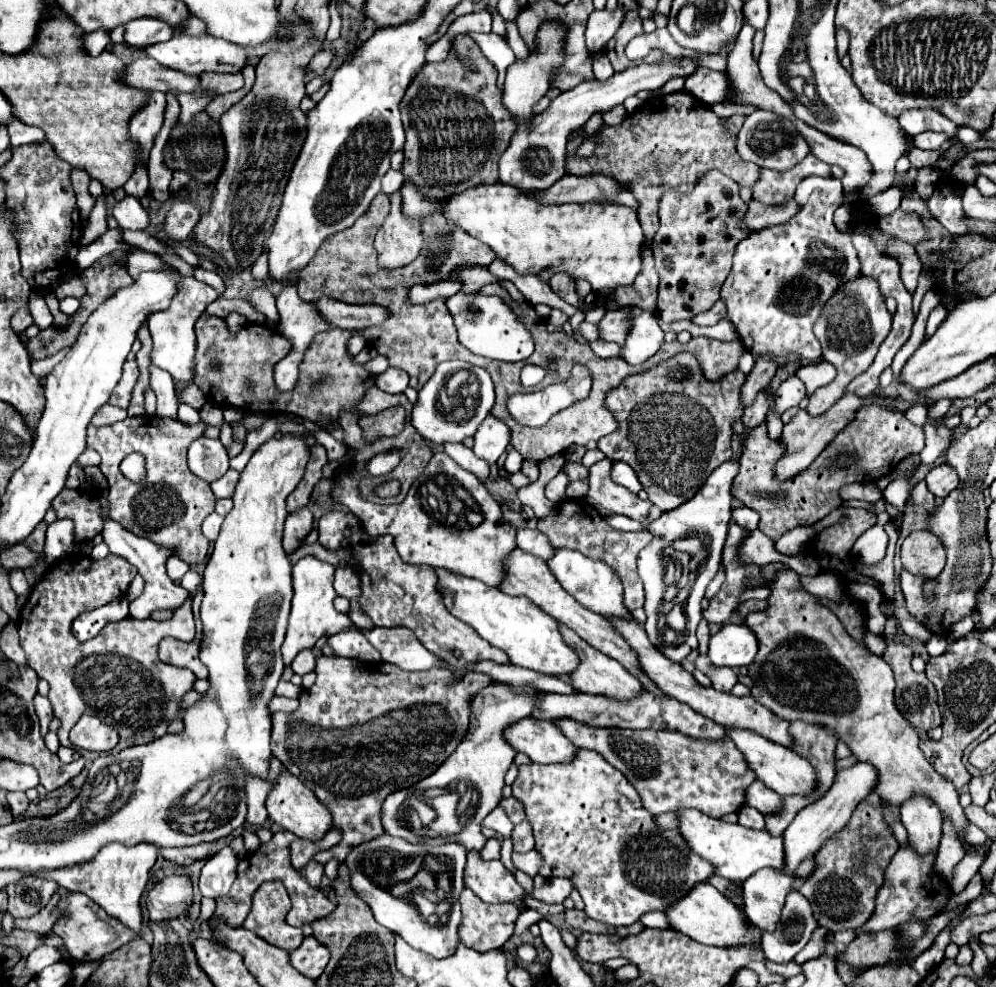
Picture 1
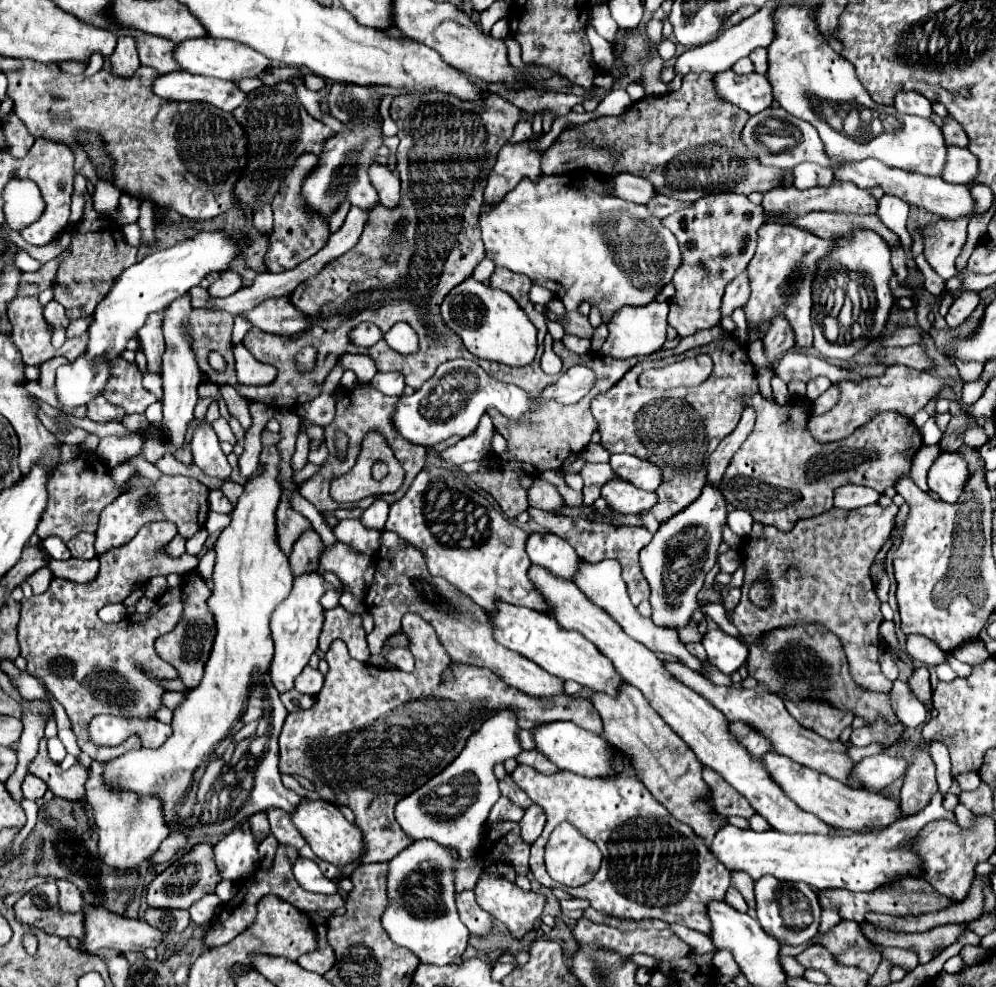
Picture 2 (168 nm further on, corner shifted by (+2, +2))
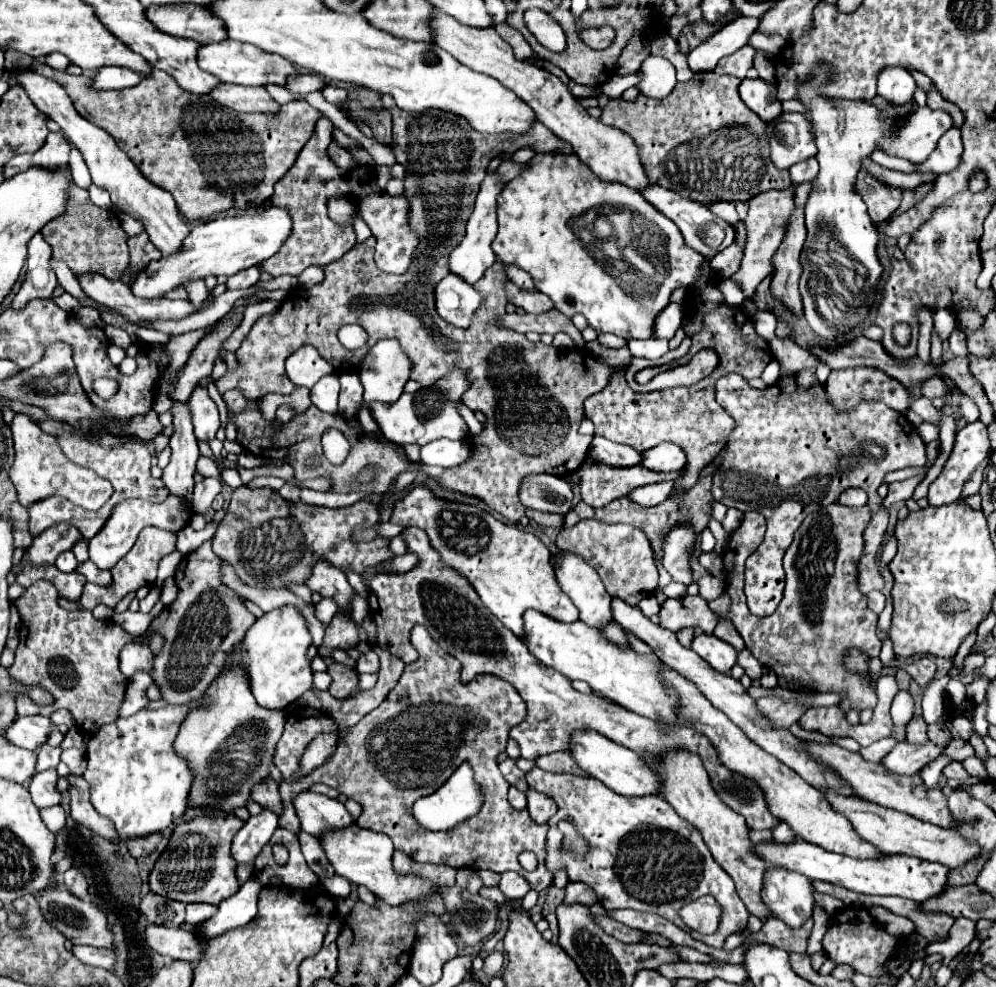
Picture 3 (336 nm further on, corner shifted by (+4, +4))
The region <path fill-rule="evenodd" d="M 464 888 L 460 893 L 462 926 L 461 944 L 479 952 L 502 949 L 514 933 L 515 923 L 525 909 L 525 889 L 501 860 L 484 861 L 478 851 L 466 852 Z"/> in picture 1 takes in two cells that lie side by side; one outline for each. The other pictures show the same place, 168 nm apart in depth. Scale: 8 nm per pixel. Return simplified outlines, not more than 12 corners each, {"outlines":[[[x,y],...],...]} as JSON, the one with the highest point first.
{"outlines":[[[466,852],[464,888],[523,913],[525,889],[501,860]],[[468,889],[458,900],[461,944],[502,949],[518,907],[483,903]]]}

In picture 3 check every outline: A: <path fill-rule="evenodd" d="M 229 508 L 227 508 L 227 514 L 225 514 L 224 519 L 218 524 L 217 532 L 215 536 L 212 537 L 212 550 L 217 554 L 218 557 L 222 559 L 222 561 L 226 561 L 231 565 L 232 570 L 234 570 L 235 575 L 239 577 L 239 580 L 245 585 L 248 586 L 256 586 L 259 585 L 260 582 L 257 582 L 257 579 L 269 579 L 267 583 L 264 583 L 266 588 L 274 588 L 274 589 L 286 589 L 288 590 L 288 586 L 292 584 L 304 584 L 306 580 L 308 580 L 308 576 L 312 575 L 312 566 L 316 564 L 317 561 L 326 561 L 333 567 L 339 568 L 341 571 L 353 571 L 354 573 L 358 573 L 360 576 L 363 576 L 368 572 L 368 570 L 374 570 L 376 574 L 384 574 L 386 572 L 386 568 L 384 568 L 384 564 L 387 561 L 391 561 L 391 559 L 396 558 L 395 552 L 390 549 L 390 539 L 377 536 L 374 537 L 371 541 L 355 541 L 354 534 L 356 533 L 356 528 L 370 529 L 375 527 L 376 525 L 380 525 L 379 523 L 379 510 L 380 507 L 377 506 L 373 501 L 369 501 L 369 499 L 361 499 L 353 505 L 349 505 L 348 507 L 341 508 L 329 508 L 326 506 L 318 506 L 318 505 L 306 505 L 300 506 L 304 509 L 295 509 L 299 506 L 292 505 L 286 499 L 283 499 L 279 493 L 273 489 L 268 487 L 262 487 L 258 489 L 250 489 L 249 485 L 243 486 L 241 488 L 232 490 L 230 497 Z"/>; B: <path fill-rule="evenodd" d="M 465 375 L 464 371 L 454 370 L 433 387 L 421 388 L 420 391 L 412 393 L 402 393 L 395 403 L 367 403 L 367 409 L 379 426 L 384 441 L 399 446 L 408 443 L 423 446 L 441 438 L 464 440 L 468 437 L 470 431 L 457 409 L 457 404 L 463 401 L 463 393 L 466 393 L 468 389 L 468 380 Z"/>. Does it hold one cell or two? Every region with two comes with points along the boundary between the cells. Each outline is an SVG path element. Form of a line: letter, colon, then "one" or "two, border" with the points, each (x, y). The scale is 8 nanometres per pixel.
A: one
B: one

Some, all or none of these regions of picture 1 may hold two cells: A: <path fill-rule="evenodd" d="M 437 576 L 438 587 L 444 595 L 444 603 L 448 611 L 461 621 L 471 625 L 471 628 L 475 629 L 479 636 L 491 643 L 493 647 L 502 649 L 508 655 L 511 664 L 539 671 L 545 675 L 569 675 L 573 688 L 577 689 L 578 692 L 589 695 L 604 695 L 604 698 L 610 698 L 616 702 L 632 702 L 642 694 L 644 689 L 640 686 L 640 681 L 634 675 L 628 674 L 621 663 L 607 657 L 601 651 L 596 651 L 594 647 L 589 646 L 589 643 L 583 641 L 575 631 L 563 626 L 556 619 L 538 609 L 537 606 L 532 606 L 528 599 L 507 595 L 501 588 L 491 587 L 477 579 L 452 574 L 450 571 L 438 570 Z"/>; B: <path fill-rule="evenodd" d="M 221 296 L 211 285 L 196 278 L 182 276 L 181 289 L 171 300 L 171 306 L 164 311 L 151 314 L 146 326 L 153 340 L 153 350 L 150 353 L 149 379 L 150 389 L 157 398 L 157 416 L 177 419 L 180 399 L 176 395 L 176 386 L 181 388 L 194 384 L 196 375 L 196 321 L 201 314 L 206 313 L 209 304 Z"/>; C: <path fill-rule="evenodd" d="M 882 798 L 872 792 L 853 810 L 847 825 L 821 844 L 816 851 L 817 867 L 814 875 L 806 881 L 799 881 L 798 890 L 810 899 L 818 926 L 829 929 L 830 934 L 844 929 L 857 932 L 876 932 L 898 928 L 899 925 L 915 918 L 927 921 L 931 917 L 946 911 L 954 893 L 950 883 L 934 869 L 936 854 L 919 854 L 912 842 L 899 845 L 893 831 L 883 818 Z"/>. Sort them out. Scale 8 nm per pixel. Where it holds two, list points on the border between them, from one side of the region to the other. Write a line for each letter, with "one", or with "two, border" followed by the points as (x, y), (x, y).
A: two, border (560, 624), (561, 636), (577, 652), (579, 658), (577, 668), (570, 676)
B: two, border (150, 362), (165, 369), (177, 384)
C: two, border (900, 845), (883, 871), (883, 883), (877, 893), (873, 913), (857, 930)

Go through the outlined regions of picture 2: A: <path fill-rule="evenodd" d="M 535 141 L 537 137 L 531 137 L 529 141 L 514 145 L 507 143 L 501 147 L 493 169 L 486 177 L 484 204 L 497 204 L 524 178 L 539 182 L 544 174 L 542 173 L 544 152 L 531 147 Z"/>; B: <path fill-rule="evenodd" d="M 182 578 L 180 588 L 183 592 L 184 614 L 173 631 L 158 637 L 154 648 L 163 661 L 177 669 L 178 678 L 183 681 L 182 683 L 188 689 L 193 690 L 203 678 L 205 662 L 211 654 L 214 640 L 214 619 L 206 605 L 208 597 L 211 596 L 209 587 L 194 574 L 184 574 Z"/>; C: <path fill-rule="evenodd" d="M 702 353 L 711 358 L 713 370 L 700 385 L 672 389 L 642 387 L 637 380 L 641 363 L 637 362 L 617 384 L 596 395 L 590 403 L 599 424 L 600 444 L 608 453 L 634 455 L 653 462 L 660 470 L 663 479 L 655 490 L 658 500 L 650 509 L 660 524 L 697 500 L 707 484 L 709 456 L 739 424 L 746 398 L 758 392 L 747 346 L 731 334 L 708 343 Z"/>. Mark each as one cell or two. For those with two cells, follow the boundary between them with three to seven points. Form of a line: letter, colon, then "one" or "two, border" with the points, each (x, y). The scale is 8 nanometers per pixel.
A: one
B: one
C: one

